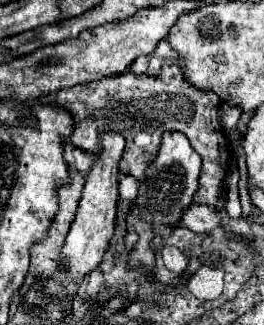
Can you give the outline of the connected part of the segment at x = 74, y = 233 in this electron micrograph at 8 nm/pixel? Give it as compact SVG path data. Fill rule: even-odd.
M104 134L100 138L100 144L104 150L96 154L96 162L92 164L92 170L88 172L76 218L68 232L66 244L62 248L64 262L70 266L68 268L70 280L84 278L88 272L92 272L100 264L116 228L116 200L118 200L116 174L118 174L118 160L124 152L124 138L120 134Z

